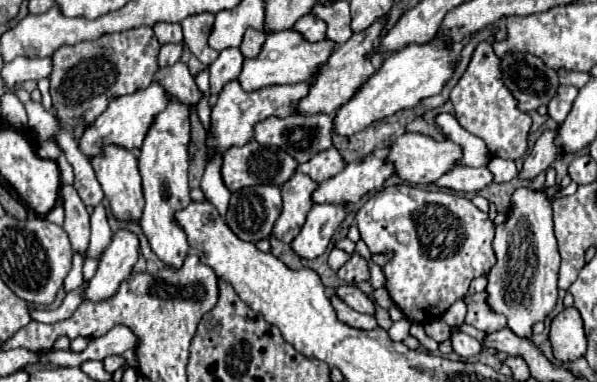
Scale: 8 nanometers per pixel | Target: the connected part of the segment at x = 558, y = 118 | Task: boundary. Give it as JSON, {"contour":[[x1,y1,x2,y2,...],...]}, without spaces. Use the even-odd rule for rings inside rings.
{"contour":[[561,85,561,87,559,87,557,95,555,95,555,97,551,99,551,103,547,105,549,117,551,117,555,123,559,123,559,125,563,123,563,119,565,119,567,113,571,111,571,105,573,105,577,93,579,93,579,89,573,87,573,85]]}

